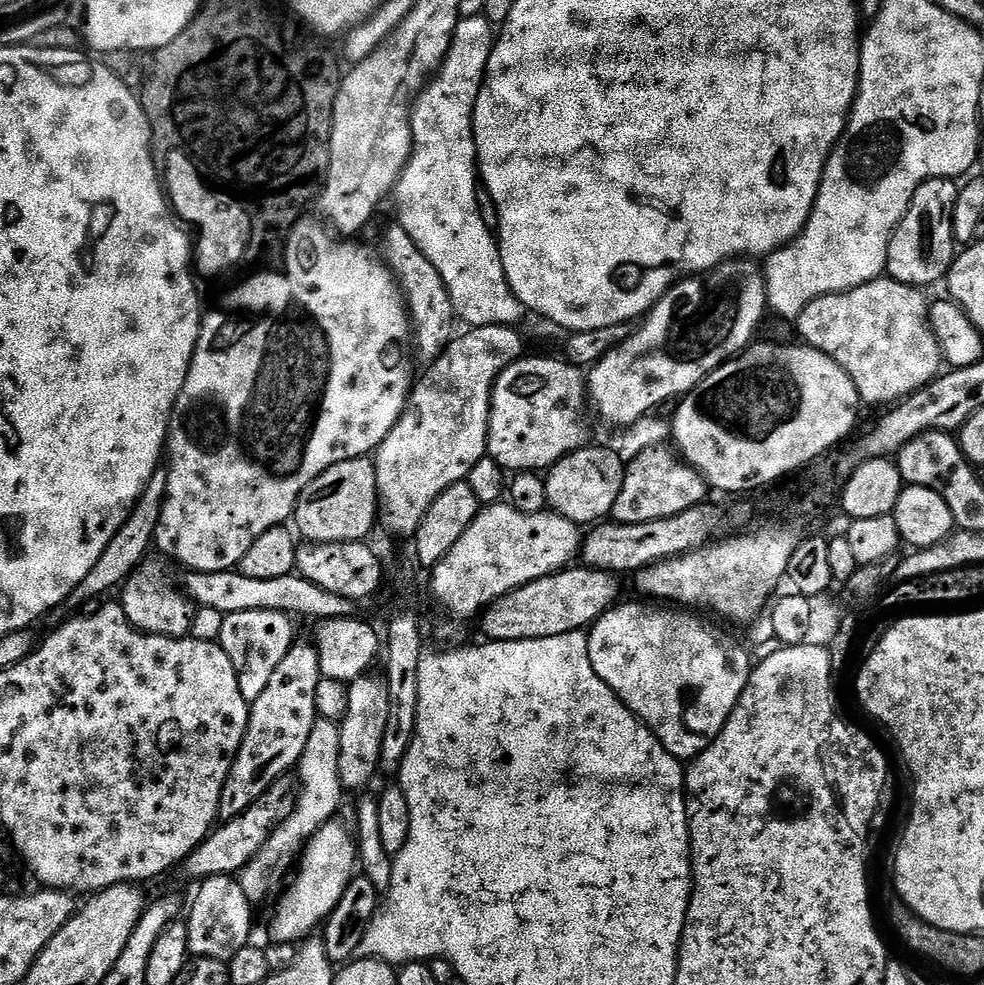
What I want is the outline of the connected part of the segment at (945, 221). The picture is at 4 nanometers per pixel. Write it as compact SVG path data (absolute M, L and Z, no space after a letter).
M952 178L927 180L914 190L914 198L890 238L886 272L891 279L924 290L927 284L936 284L939 280L941 283L947 277L958 255L952 219L959 192L957 181Z

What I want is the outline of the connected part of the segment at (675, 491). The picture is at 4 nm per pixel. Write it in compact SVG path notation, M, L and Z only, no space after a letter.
M671 447L650 448L625 467L622 490L618 494L618 502L614 502L612 507L611 519L617 524L641 524L670 518L701 507L705 503L704 495L709 495L709 492L704 477L684 463Z

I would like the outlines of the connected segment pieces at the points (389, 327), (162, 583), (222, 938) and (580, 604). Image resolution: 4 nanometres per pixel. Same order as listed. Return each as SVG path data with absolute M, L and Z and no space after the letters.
M301 219L293 227L295 236L291 236L287 275L256 277L229 297L225 309L220 309L216 315L209 317L204 325L199 351L192 355L188 373L172 407L166 437L168 489L164 494L154 544L170 559L185 564L185 569L193 572L227 572L240 565L246 550L254 546L259 536L266 534L271 528L287 525L293 519L302 490L306 490L306 486L310 486L310 482L314 482L318 474L330 470L330 466L338 462L358 460L375 453L392 427L400 421L400 415L412 395L414 375L412 376L413 353L410 351L409 340L410 317L396 277L378 255L377 249L375 252L364 244L355 244L357 241L352 238L337 238L327 227L324 229L322 225L308 219Z
M148 558L124 581L118 603L124 608L129 622L140 632L148 632L151 636L184 638L192 631L194 605L177 585L176 588L168 581L167 570L158 561Z
M231 875L208 876L201 879L195 888L196 897L190 900L186 912L189 953L202 960L232 960L238 950L249 947L253 903L243 892L241 881Z
M569 566L550 576L543 576L521 588L515 588L510 594L498 598L488 605L479 617L480 628L488 640L498 642L518 642L530 638L554 638L558 634L579 632L595 624L596 619L617 601L620 584L615 575L610 572L598 572L587 566Z

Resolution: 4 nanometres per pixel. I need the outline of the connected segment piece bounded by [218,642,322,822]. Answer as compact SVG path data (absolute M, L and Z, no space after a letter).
M310 642L293 643L286 658L282 658L278 670L274 670L266 690L262 690L262 694L258 694L258 698L251 701L242 746L222 786L218 815L221 821L238 818L252 803L257 802L276 780L289 775L299 765L306 750L306 742L318 719L315 691L321 679L320 659L315 645Z

